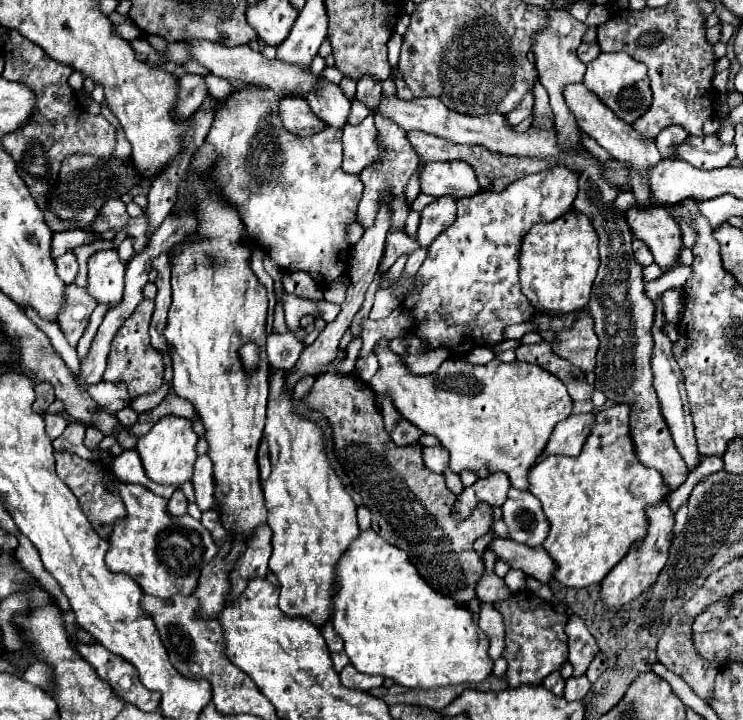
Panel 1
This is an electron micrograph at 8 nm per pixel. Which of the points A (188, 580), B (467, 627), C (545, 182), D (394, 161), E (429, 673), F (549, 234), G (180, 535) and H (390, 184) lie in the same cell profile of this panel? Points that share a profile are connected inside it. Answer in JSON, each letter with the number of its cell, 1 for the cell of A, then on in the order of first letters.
{"A":1,"B":2,"C":3,"D":4,"E":2,"F":5,"G":1,"H":4}

